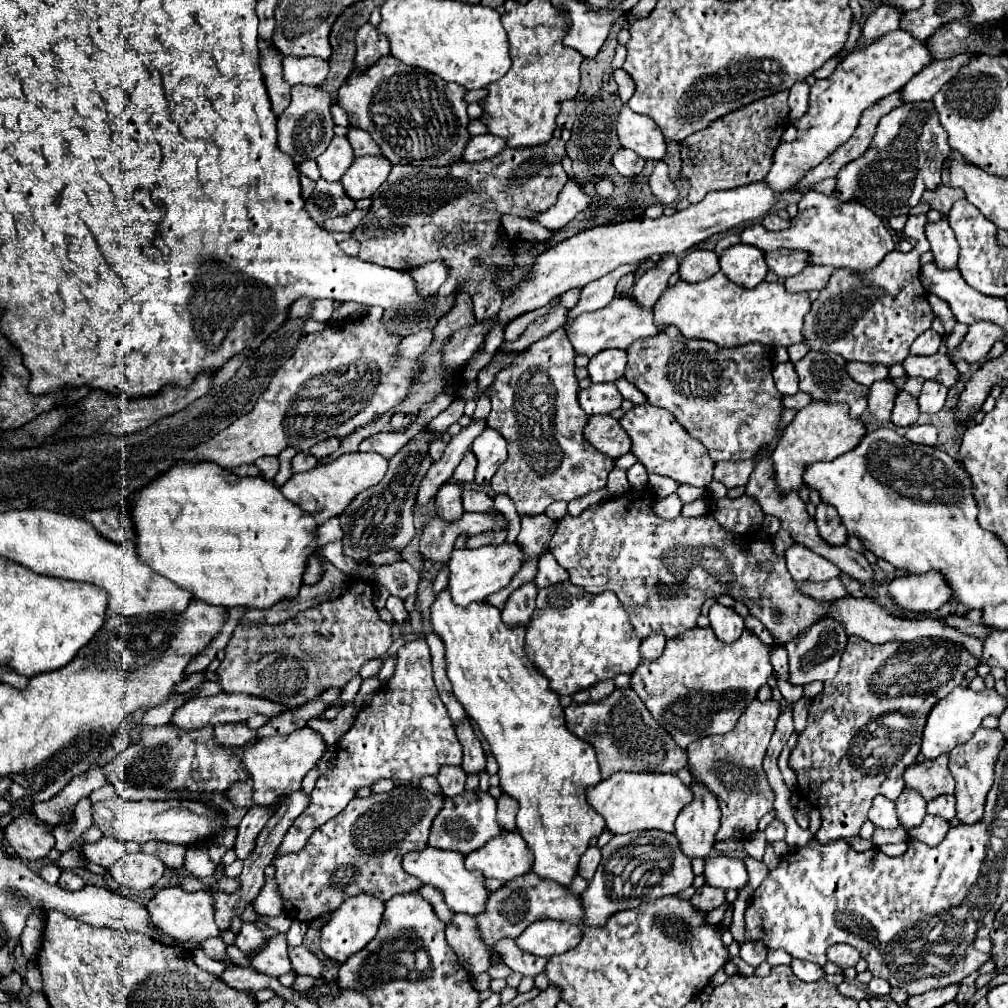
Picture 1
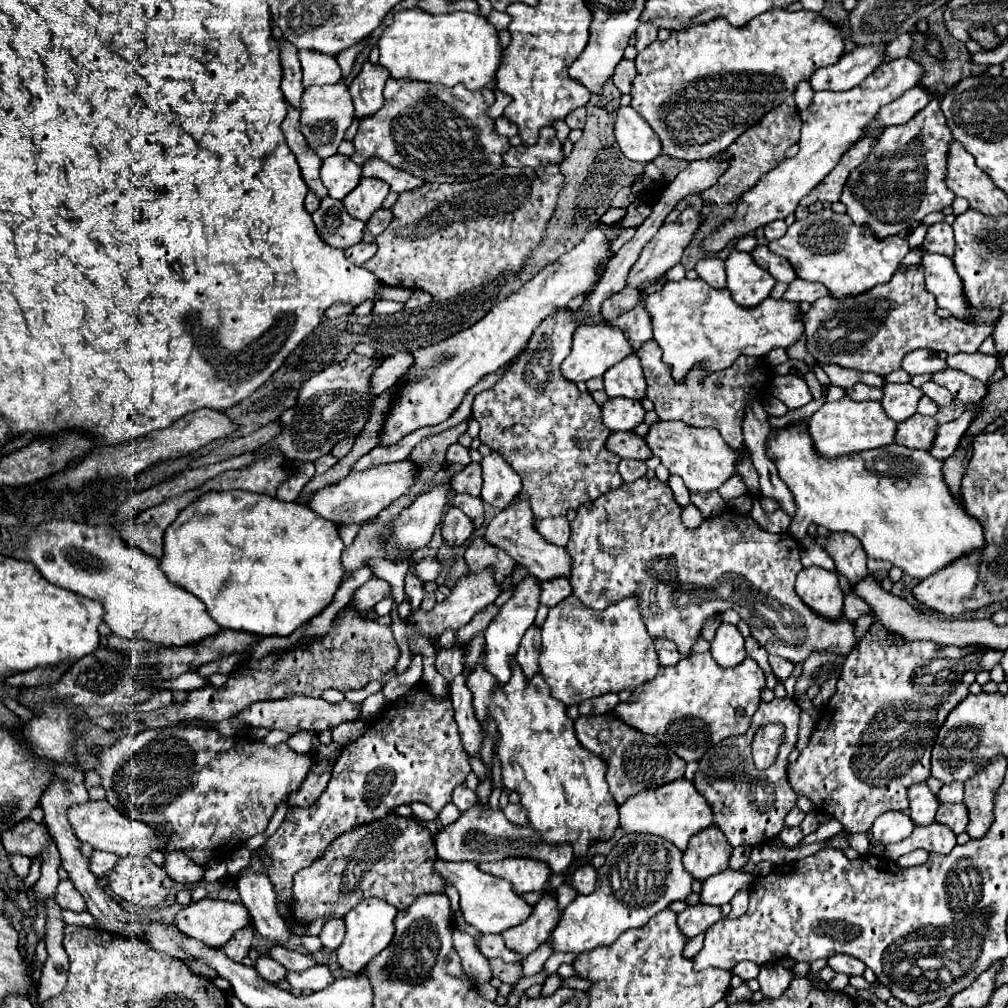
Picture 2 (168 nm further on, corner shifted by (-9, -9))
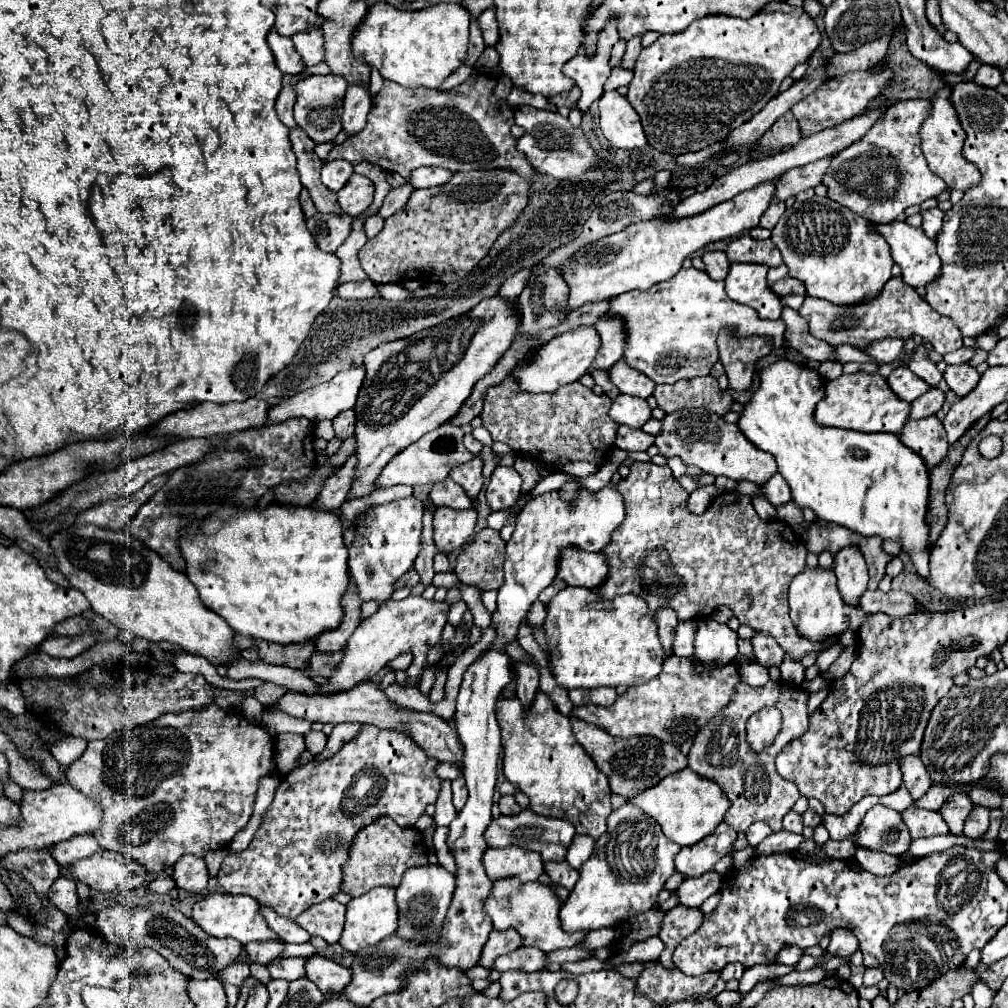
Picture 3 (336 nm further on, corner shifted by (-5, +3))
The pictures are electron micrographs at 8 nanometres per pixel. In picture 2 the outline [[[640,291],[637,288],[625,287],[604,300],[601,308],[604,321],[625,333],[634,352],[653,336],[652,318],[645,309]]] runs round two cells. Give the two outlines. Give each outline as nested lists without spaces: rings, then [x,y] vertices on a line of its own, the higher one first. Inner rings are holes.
[[[625,287],[616,295],[604,300],[601,315],[605,322],[615,320],[618,316],[624,315],[637,305],[641,300],[640,289]]]
[[[643,300],[637,302],[637,305],[624,315],[608,321],[608,324],[620,328],[625,333],[627,339],[630,340],[631,350],[634,352],[653,336],[652,318],[646,311]]]

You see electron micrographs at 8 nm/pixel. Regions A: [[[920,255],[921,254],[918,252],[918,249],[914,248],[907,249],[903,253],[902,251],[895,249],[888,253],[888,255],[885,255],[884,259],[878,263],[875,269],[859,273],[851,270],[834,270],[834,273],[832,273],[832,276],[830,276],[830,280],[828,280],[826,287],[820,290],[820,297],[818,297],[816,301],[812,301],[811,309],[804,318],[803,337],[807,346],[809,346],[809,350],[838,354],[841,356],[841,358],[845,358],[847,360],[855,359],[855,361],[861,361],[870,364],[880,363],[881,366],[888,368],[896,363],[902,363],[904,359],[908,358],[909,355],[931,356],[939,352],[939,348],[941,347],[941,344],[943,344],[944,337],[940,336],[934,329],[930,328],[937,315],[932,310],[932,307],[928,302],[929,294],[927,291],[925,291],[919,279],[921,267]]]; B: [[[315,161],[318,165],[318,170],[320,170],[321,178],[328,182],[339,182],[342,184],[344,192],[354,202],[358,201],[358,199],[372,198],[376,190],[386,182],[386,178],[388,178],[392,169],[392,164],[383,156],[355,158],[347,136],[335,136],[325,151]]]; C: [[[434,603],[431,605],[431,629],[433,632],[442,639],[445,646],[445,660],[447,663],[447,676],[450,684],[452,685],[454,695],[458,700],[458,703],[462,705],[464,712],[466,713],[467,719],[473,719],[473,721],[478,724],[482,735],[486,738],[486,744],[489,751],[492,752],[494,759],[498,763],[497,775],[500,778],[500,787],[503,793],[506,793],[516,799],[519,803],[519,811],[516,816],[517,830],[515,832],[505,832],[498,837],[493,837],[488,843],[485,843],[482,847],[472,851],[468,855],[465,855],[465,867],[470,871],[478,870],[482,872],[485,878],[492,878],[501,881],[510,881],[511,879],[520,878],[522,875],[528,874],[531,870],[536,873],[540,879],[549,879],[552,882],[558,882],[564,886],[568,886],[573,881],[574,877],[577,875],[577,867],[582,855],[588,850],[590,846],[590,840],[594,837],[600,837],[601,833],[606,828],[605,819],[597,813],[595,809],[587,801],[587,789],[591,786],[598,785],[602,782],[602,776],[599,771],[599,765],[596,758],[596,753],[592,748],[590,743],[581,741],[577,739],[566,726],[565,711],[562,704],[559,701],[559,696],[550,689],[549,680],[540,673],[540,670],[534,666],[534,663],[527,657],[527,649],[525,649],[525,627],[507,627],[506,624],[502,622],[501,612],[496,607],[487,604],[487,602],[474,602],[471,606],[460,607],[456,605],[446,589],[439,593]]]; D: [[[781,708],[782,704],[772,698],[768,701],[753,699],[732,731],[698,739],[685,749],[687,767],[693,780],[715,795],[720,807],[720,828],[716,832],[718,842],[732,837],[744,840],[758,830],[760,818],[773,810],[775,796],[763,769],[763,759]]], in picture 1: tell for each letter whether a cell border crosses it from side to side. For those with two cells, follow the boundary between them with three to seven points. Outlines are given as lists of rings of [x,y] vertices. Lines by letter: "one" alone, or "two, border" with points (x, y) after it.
A: two, border (930, 329), (928, 328), (920, 334), (909, 345), (909, 354)
B: two, border (354, 157), (339, 179), (339, 182)
C: two, border (516, 830), (532, 853), (531, 870)
D: one

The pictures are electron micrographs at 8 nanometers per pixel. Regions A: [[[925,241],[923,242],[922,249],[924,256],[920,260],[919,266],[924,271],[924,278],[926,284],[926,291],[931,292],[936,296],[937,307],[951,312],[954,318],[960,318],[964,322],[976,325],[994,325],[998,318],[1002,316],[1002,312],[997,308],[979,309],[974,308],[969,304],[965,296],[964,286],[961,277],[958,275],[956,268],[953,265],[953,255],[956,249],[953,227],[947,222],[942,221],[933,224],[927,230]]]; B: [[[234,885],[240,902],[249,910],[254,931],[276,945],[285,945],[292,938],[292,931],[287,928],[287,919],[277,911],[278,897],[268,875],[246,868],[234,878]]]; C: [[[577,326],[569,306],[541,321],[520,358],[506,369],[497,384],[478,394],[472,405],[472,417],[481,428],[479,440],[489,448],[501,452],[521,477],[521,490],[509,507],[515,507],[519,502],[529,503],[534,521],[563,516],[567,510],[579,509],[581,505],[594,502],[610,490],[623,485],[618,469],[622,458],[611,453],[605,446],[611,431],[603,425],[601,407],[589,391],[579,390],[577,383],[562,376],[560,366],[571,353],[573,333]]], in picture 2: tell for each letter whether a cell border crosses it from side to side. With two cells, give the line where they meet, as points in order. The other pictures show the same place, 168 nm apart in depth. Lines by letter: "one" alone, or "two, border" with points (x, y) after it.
A: two, border (924, 251), (947, 255), (951, 259)
B: one
C: one

